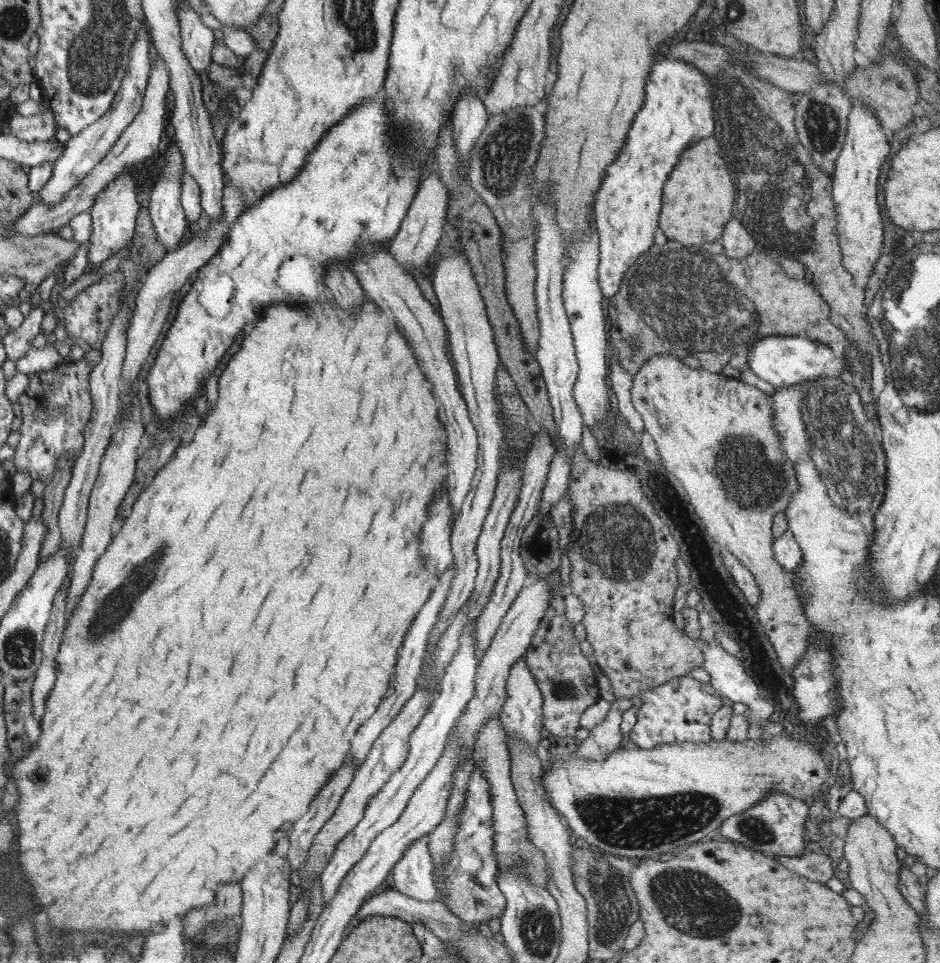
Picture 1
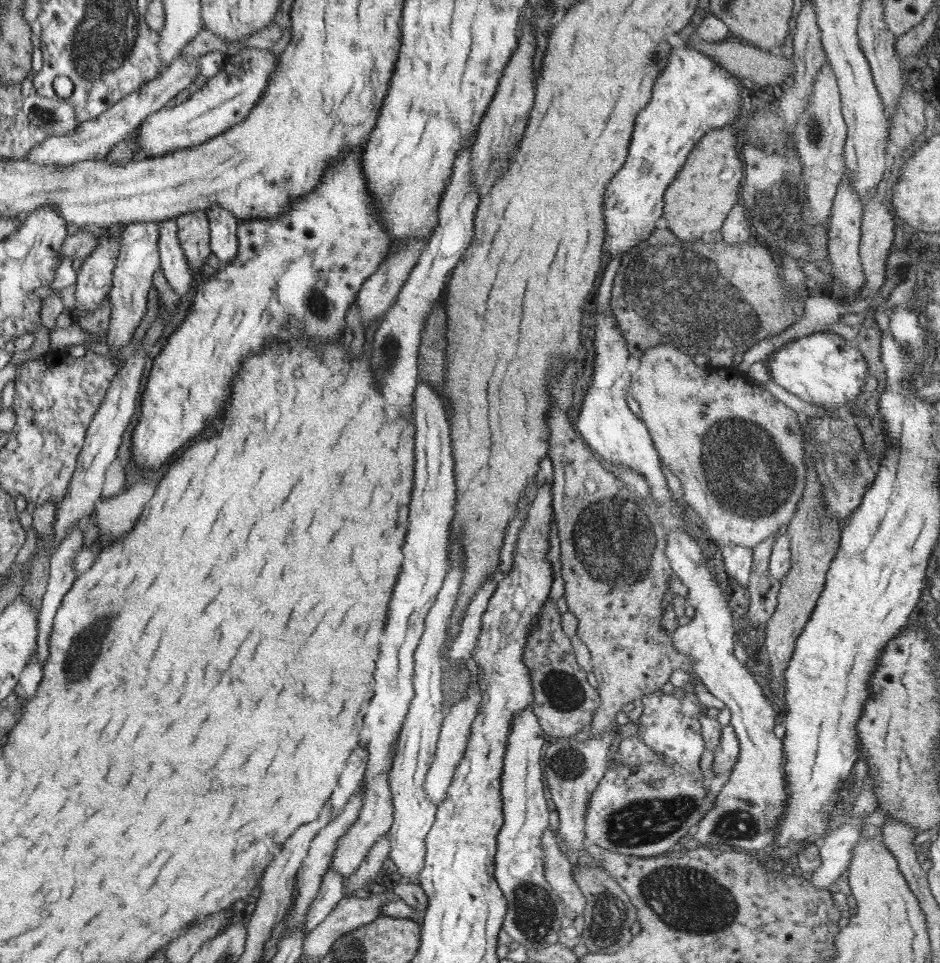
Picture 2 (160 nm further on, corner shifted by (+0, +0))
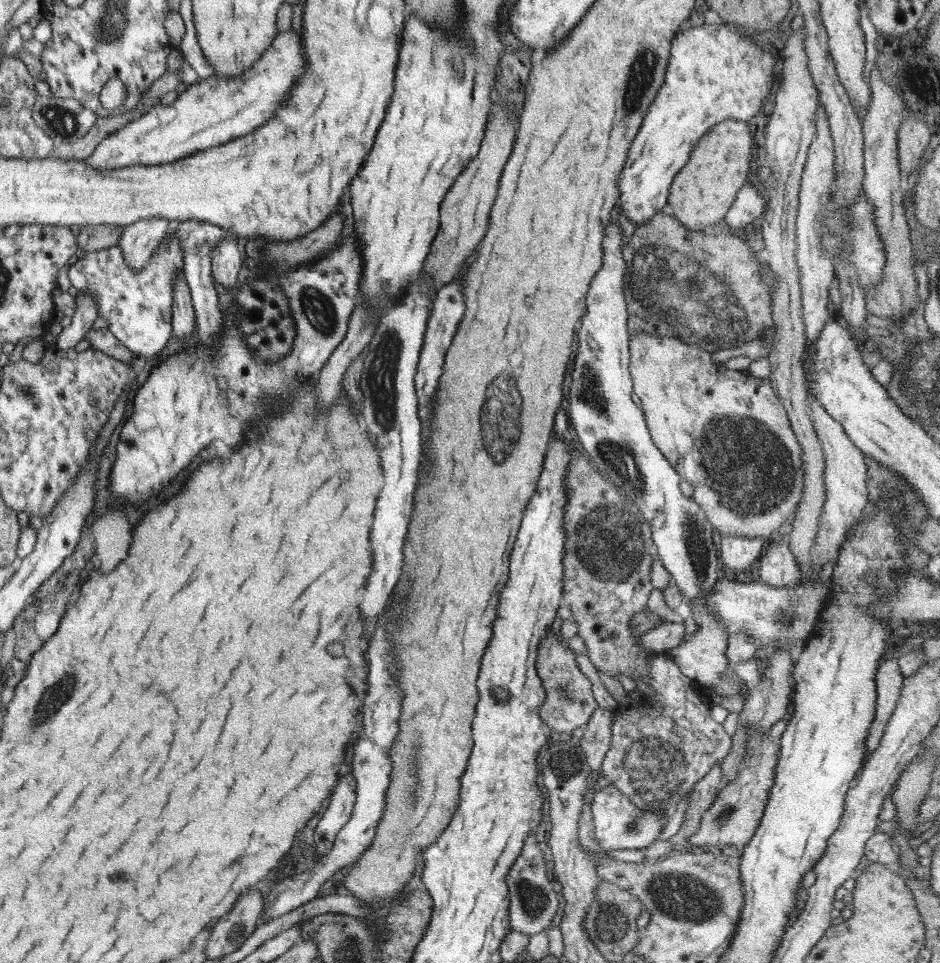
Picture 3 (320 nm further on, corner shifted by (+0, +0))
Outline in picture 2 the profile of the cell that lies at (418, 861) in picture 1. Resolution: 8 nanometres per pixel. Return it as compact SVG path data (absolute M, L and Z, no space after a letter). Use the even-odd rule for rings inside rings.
M453 541L448 549L450 567L441 588L437 591L433 605L425 614L424 629L413 651L414 695L398 732L397 748L388 772L388 787L392 800L392 823L386 834L386 839L389 841L388 856L401 878L409 878L409 880L417 880L418 872L423 868L424 838L433 824L436 811L435 805L426 799L423 783L425 773L433 761L436 740L444 717L443 710L440 708L443 695L440 687L442 676L438 654L446 637L446 626L449 626L449 618L453 614L458 588L461 586L462 558L459 541Z

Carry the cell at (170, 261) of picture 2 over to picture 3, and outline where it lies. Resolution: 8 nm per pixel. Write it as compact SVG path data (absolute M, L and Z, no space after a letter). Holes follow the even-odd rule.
M182 271L176 273L176 284L172 303L172 336L187 340L194 330L194 310L190 301L190 290Z

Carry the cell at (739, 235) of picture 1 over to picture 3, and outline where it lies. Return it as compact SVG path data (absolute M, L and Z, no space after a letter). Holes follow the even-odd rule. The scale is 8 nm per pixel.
M751 182L743 183L737 191L735 200L724 214L724 222L730 226L732 233L741 233L747 224L753 222L763 212L765 199L759 192L760 190Z

